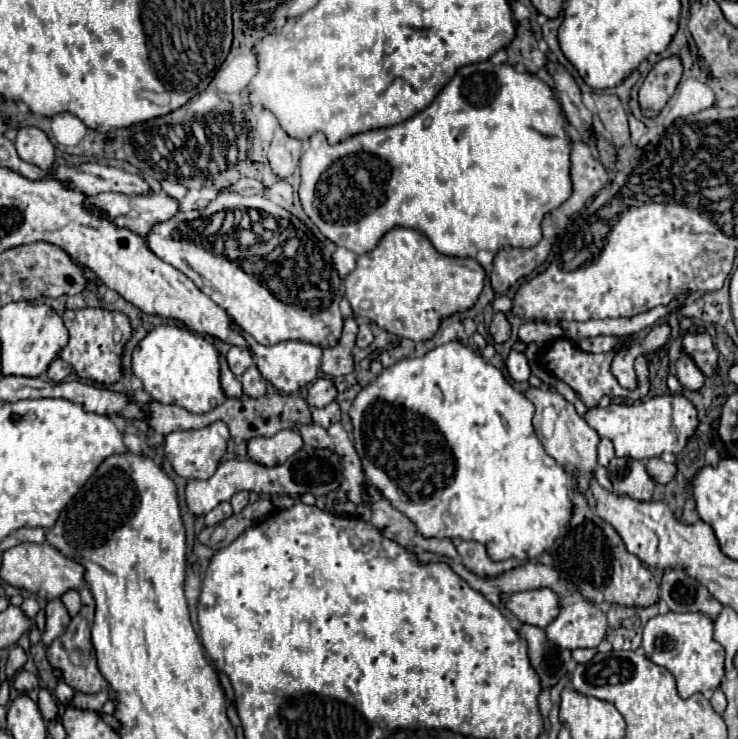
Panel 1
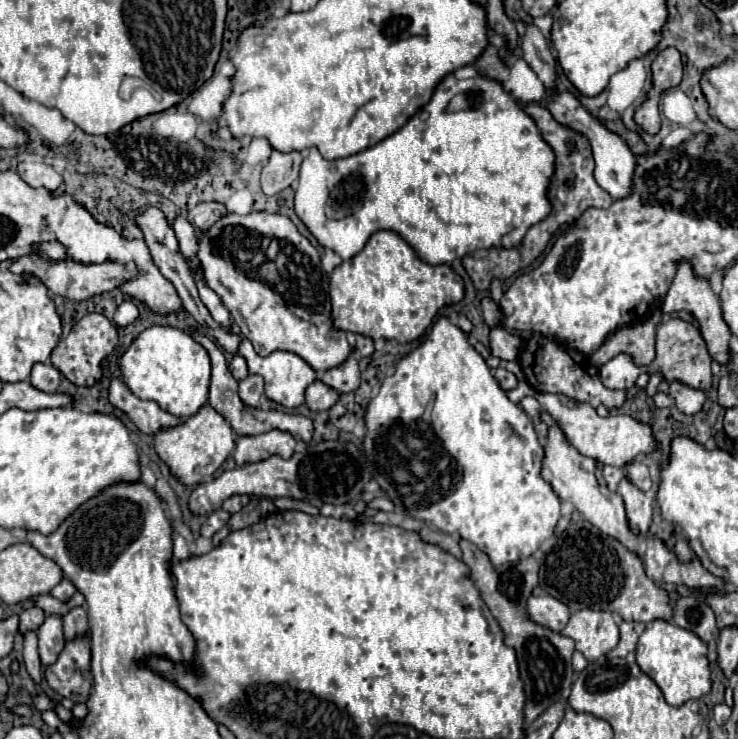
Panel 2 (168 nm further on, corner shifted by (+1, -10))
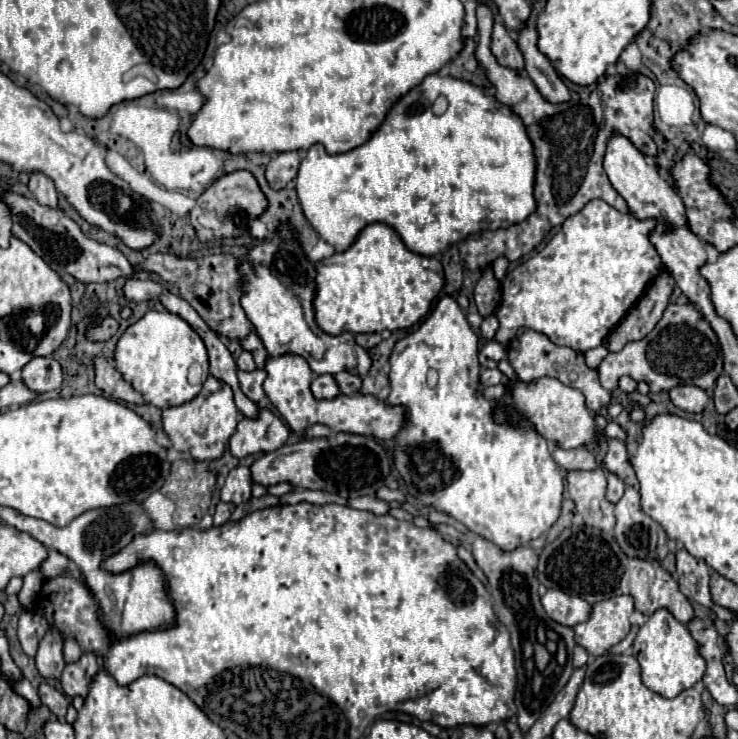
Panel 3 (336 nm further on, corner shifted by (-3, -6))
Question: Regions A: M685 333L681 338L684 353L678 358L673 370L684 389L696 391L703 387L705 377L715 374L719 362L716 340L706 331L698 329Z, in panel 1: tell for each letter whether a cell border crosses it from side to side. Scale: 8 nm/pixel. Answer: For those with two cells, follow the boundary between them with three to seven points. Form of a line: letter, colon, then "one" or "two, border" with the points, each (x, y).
A: two, border (684, 352), (693, 360), (704, 377)

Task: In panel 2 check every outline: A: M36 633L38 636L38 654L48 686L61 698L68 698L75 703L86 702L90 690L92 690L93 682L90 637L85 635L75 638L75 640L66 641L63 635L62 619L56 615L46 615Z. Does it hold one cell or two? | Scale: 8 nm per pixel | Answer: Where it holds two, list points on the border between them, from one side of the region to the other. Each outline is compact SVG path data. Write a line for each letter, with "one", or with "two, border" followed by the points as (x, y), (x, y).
A: two, border (66, 641), (54, 662), (43, 668)

